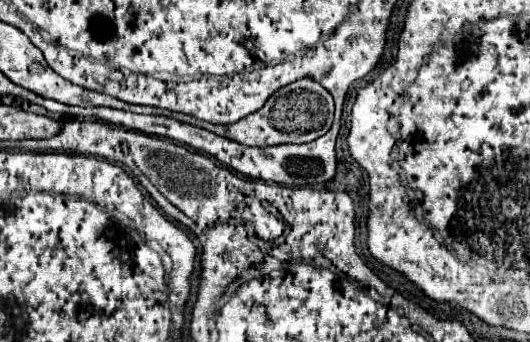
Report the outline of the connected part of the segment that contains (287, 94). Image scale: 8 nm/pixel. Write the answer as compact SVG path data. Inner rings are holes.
M303 78L275 92L261 110L245 116L243 120L229 124L229 140L243 146L277 146L277 144L307 144L327 134L333 122L333 98L315 80ZM275 108L275 122L271 112Z

